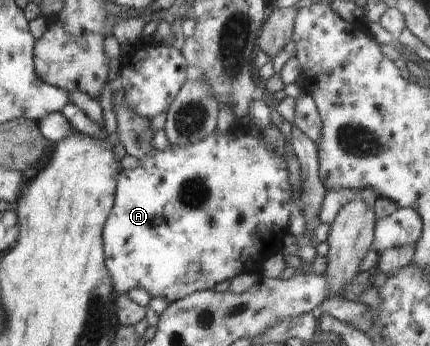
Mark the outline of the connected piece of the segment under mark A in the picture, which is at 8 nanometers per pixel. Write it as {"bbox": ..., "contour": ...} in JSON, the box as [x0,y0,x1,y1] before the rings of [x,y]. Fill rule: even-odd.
{"bbox":[102,121,295,303],"contour":[[[235,121],[229,132],[225,134],[218,135],[215,132],[192,145],[172,147],[168,152],[153,148],[142,158],[142,162],[138,162],[136,168],[129,170],[120,168],[114,205],[105,221],[102,232],[104,261],[114,284],[114,293],[125,295],[132,288],[143,288],[150,294],[151,298],[165,298],[168,303],[172,303],[185,298],[189,293],[211,290],[215,284],[231,280],[241,273],[257,273],[269,256],[281,252],[282,238],[286,233],[289,233],[289,216],[295,205],[291,203],[288,170],[281,168],[281,164],[286,161],[286,158],[278,157],[269,151],[261,135],[261,130],[257,130],[253,126],[243,127]]]}

